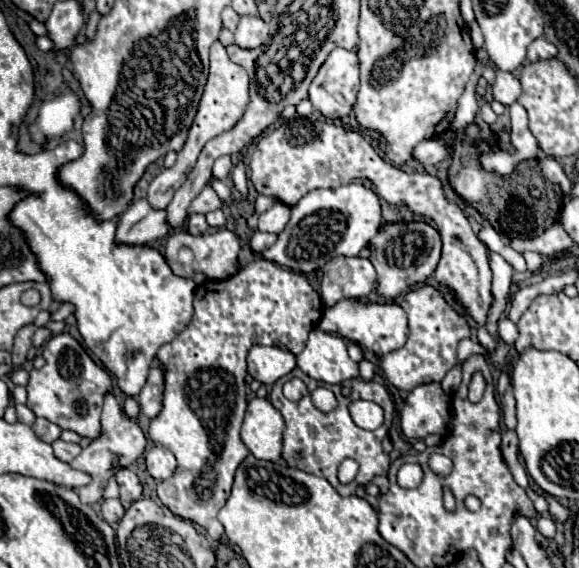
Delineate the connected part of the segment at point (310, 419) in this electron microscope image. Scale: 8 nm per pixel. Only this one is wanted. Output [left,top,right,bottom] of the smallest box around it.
[269,370,395,496]

